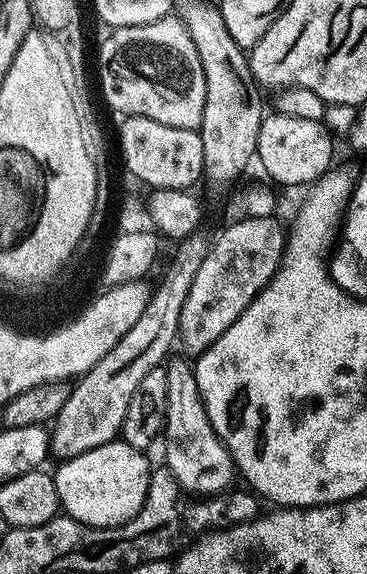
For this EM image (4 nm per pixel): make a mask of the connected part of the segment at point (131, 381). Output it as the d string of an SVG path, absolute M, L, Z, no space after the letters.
M178 305L165 310L165 316L168 316L168 320L161 320L161 324L145 324L145 320L139 318L131 330L127 330L115 343L114 348L76 381L77 386L70 389L68 399L55 416L57 422L50 437L50 449L55 456L69 459L89 449L112 443L118 437L127 406L135 394L135 386L143 382L152 368L162 363L161 359L168 354L173 340L175 344L178 339Z

